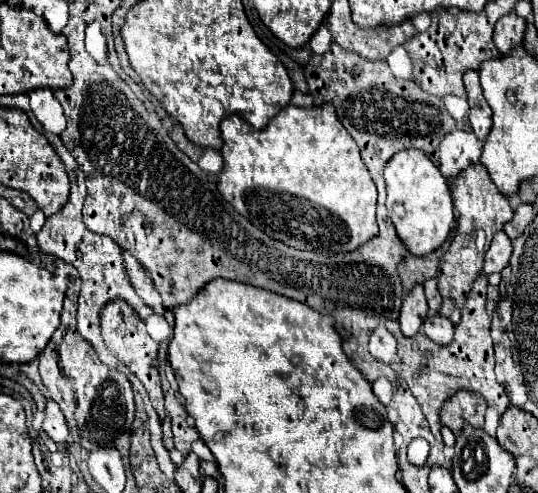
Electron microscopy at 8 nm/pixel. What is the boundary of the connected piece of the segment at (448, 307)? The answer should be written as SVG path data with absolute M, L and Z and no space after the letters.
M443 299L441 315L445 315L447 319L451 319L455 325L457 325L457 323L459 323L459 319L461 319L461 313L459 313L459 309L455 307L455 303L453 303L451 299Z

